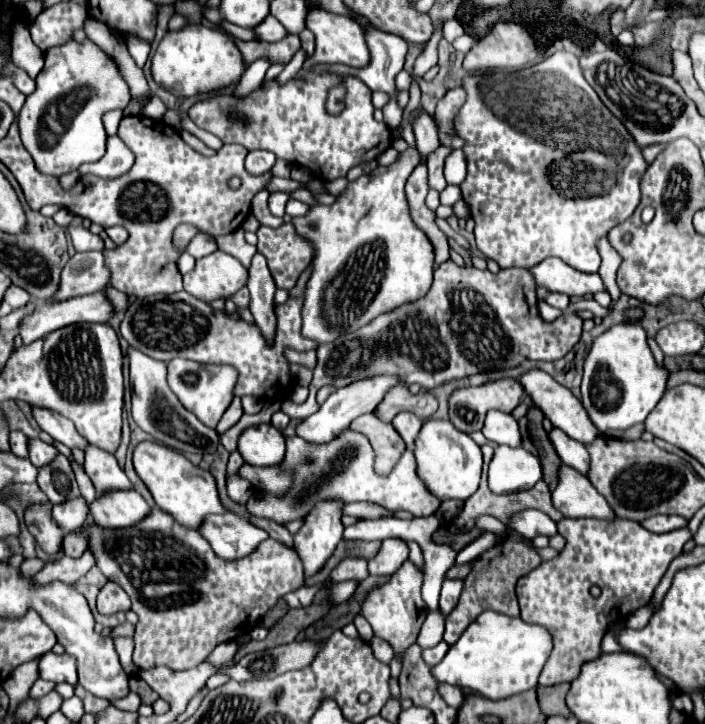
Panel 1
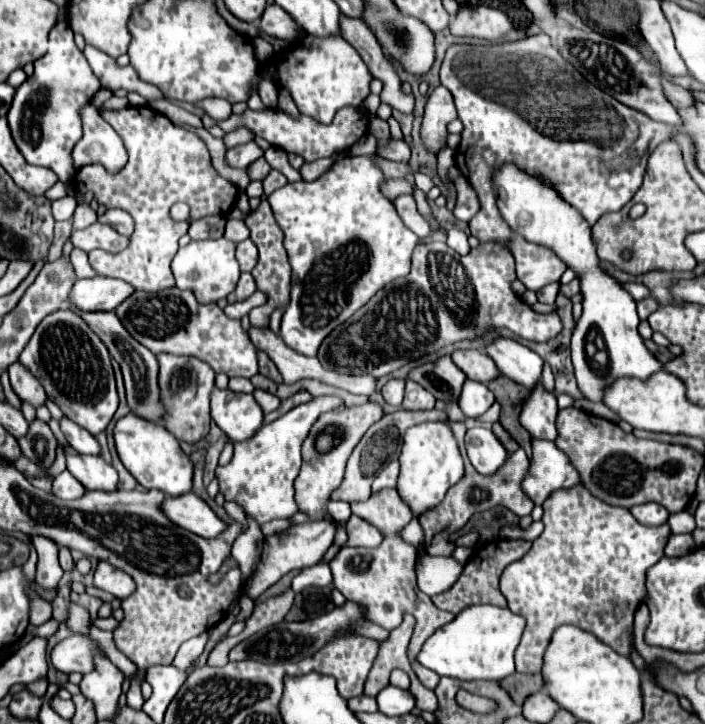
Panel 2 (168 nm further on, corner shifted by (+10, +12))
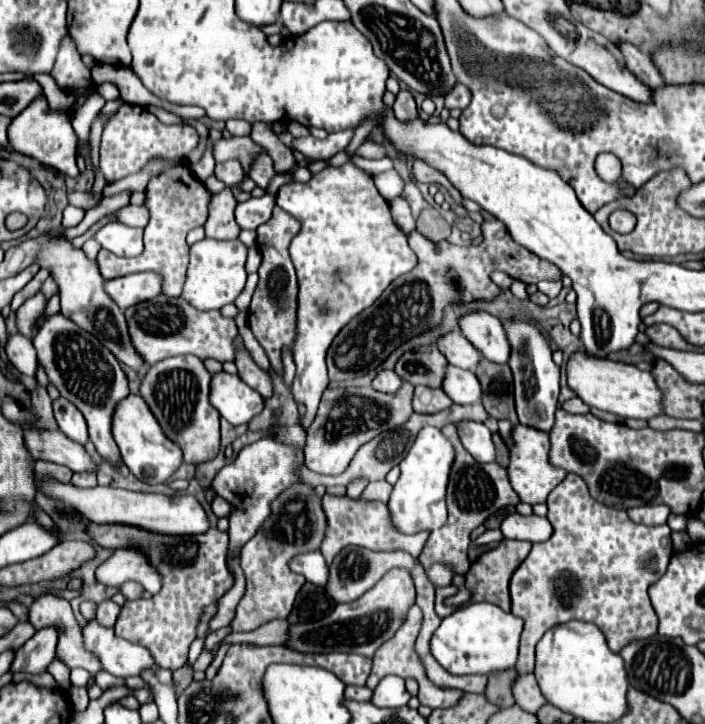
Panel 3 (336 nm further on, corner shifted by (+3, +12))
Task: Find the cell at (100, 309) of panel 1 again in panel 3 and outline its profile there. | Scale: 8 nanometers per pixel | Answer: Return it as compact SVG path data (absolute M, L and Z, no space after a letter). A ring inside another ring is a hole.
M141 272L141 274L129 274L115 280L105 282L105 290L109 296L113 296L115 304L121 310L127 310L129 306L135 306L143 300L153 300L163 294L163 278L157 272Z

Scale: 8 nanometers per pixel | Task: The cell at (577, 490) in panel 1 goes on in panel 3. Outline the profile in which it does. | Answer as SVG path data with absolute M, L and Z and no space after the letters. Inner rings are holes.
M515 424L511 430L511 440L513 444L507 446L509 448L509 466L507 466L507 474L509 474L509 482L513 486L513 490L517 492L517 496L521 496L521 502L527 504L539 504L545 502L549 492L565 478L565 470L553 468L549 464L549 434L531 426L523 426L523 424Z

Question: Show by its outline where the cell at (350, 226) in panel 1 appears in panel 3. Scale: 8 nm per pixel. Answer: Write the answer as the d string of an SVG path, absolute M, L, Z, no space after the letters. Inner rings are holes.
M351 162L339 168L325 168L315 174L305 184L285 184L277 192L277 206L295 216L301 222L301 232L291 242L291 260L299 280L299 310L297 310L297 342L293 348L293 360L297 364L297 374L291 386L293 400L305 406L305 416L301 420L303 430L309 430L323 388L329 384L325 354L339 330L353 320L359 312L369 308L383 290L399 276L411 272L417 264L417 256L407 244L407 234L393 222L389 204L377 192L373 178L353 166Z

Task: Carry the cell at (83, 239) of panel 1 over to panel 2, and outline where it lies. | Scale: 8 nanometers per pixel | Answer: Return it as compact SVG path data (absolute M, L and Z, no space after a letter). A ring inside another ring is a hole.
M92 224L84 230L74 230L70 236L70 242L74 248L80 248L84 252L90 252L94 248L104 248L110 252L120 252L128 244L128 236L118 234L110 226L104 224Z

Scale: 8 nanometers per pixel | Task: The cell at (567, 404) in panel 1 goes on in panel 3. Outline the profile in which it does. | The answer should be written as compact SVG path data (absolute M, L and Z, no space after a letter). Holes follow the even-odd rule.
M469 312L459 318L461 334L487 358L493 362L507 362L509 360L509 342L505 330L489 312Z

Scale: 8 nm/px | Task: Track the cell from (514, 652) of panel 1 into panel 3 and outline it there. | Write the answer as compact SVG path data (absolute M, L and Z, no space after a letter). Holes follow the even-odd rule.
M487 602L467 604L443 618L431 638L431 652L451 674L489 674L493 670L515 666L521 630L523 620L511 612L503 612Z

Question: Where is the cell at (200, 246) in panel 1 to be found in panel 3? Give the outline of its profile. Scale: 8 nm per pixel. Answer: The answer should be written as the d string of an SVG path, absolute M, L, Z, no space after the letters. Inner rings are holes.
M225 188L223 192L211 196L209 202L209 218L205 222L205 234L209 238L215 240L235 240L241 232L241 228L235 222L233 210L235 210L237 202L231 194L229 188Z

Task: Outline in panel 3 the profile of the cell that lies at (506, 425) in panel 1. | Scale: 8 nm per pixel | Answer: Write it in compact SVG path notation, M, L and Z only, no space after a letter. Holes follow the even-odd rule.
M447 364L441 388L457 404L481 402L481 384L469 370L461 370L457 366Z

